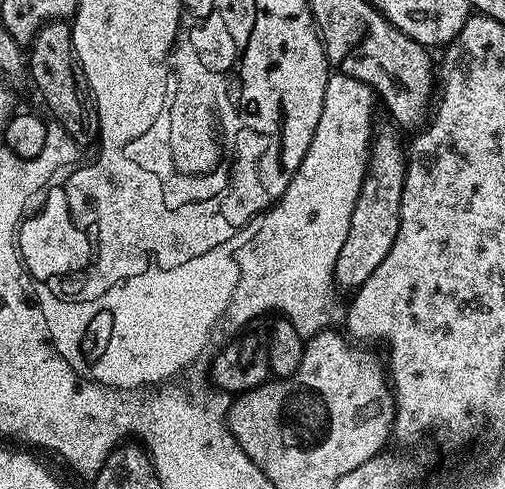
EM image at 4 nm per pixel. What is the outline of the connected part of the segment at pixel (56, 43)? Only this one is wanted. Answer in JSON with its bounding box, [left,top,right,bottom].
[26,22,100,144]

